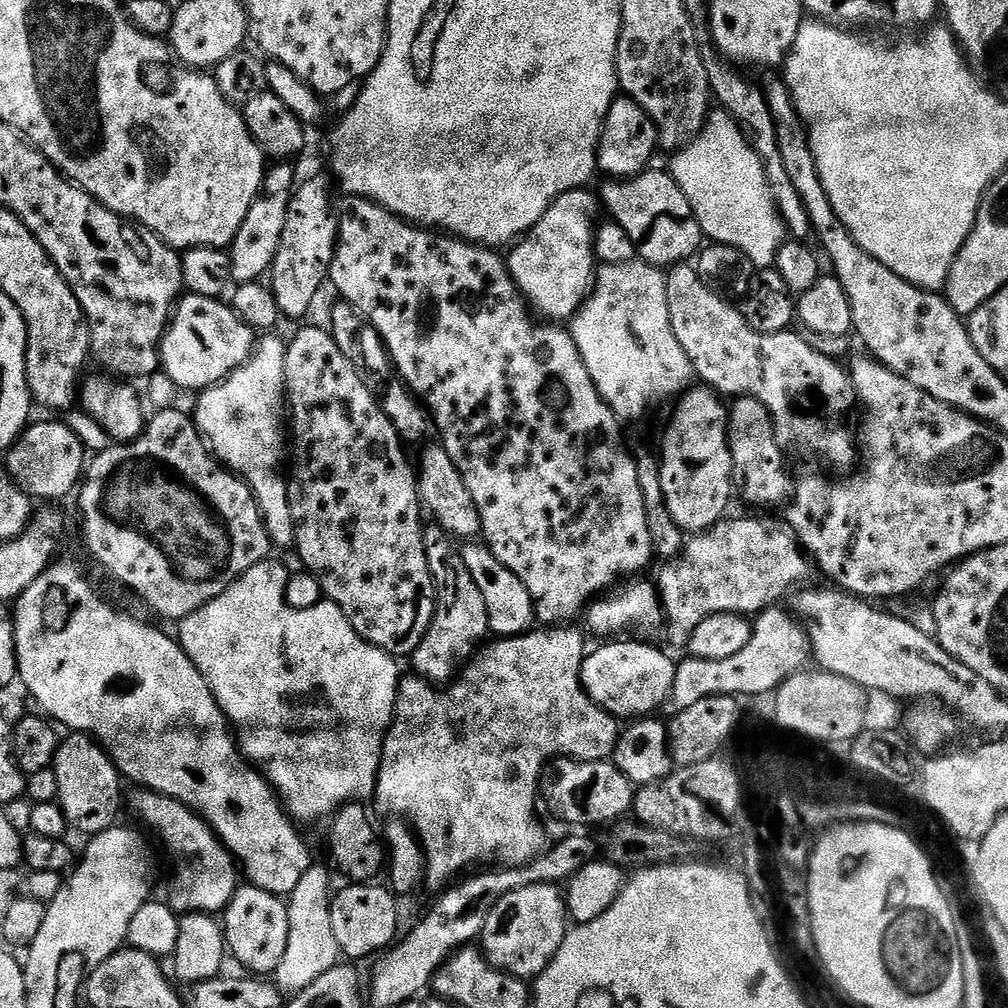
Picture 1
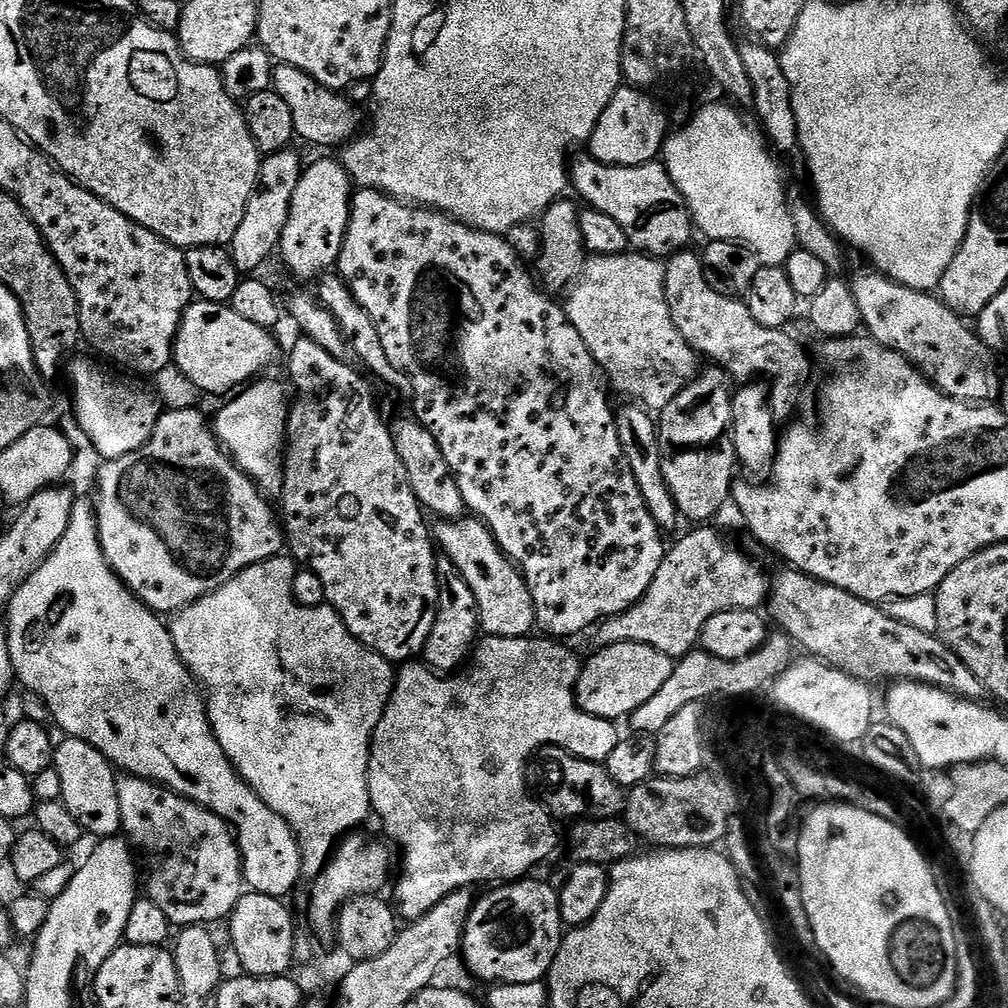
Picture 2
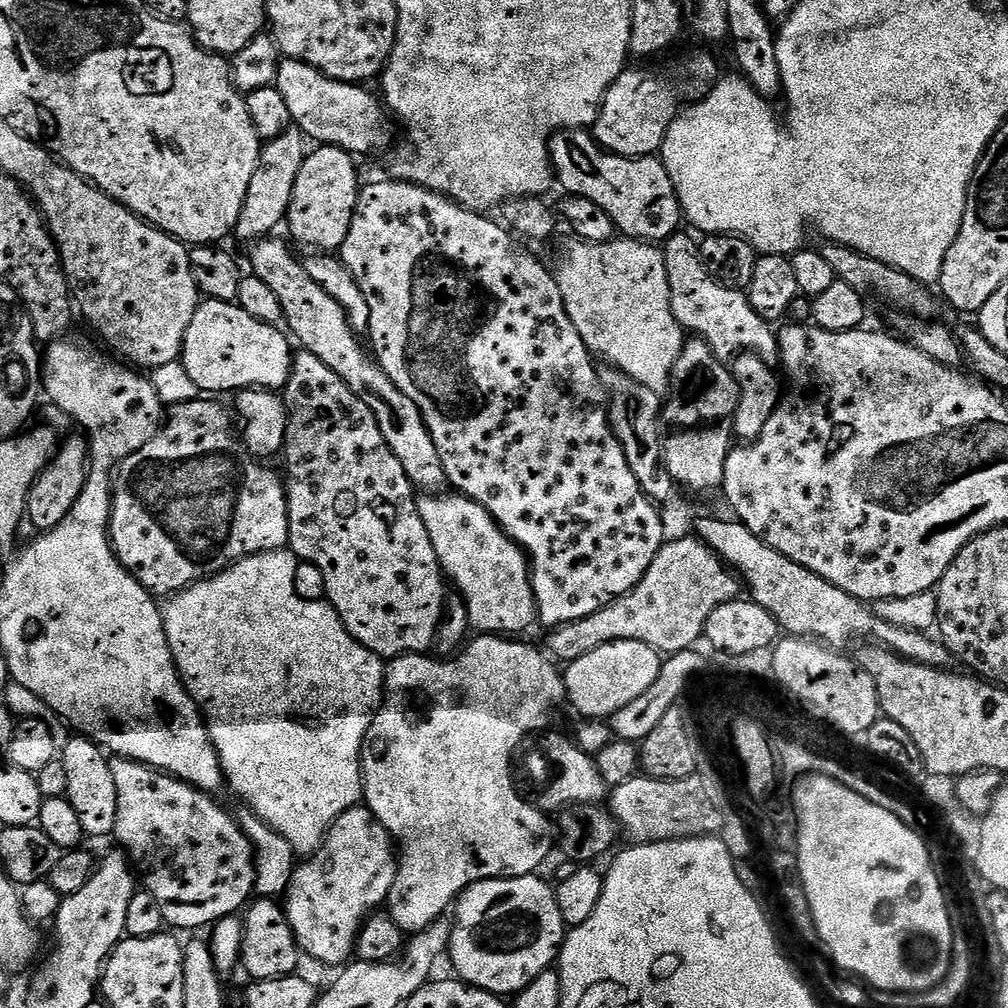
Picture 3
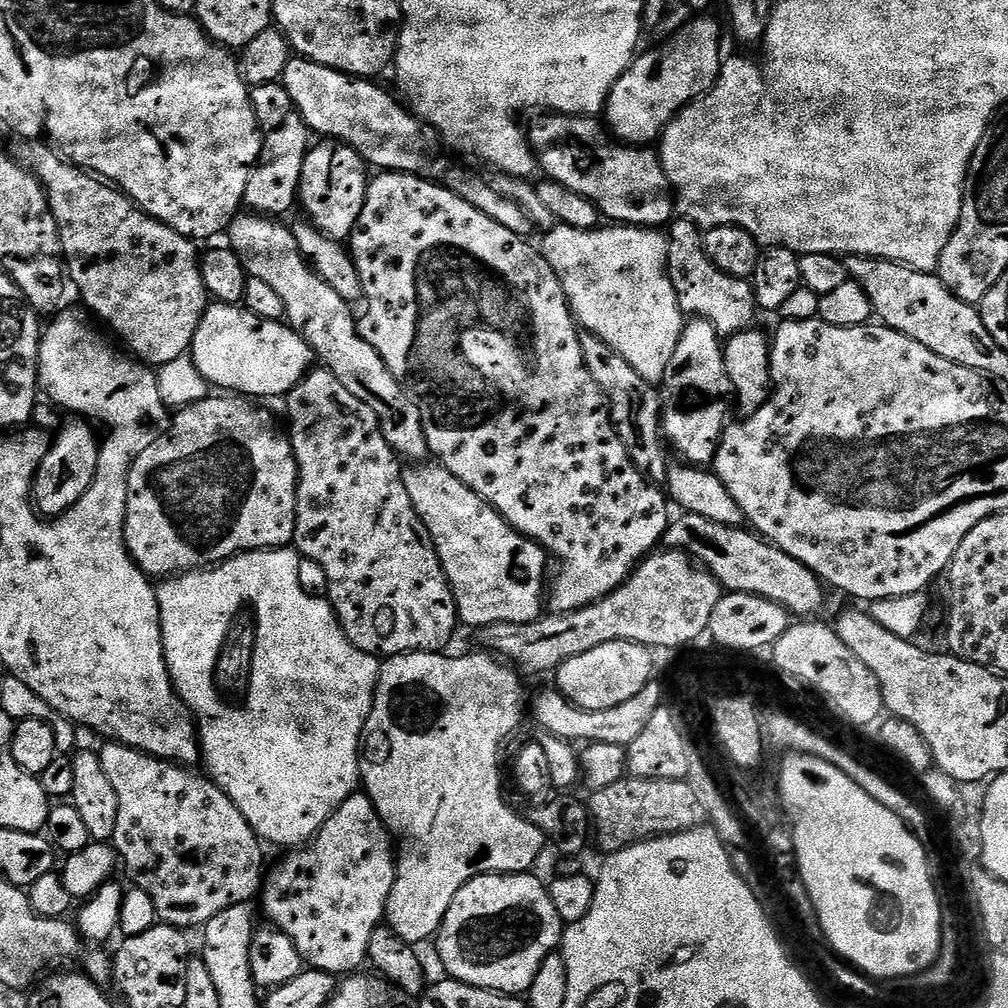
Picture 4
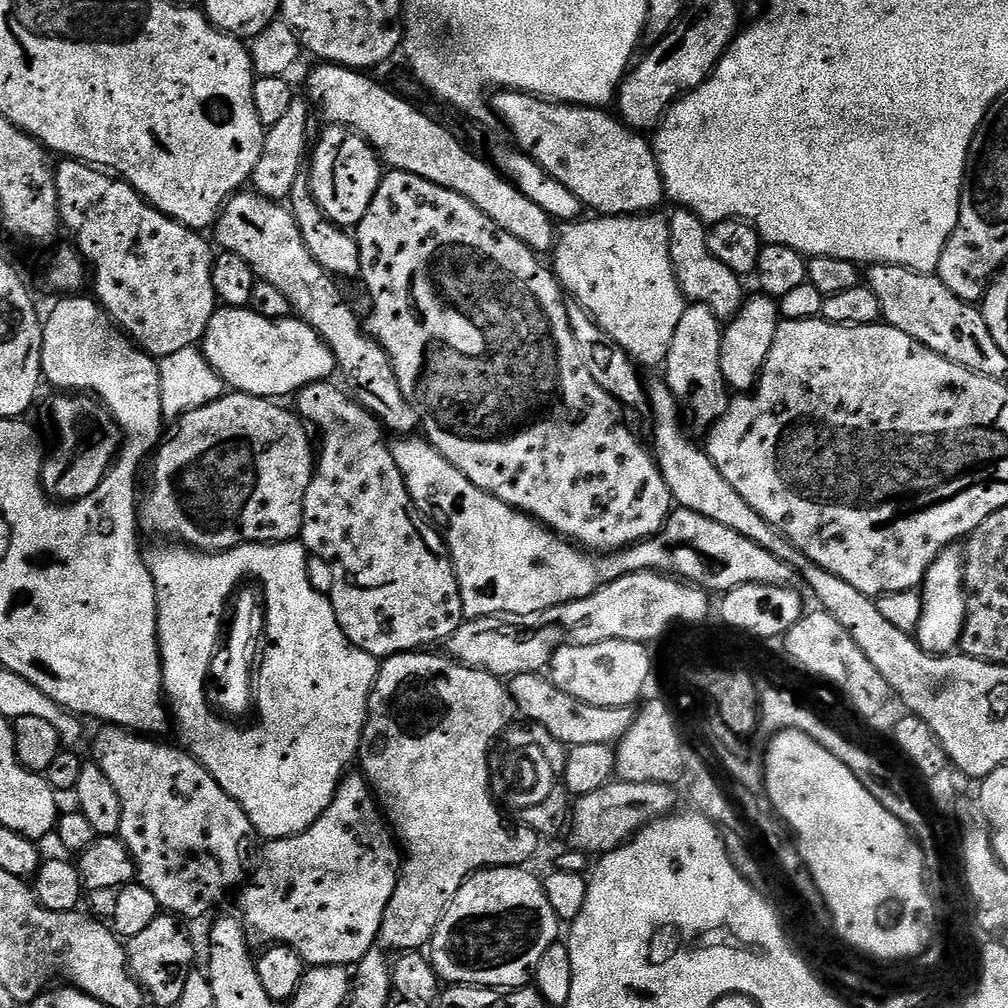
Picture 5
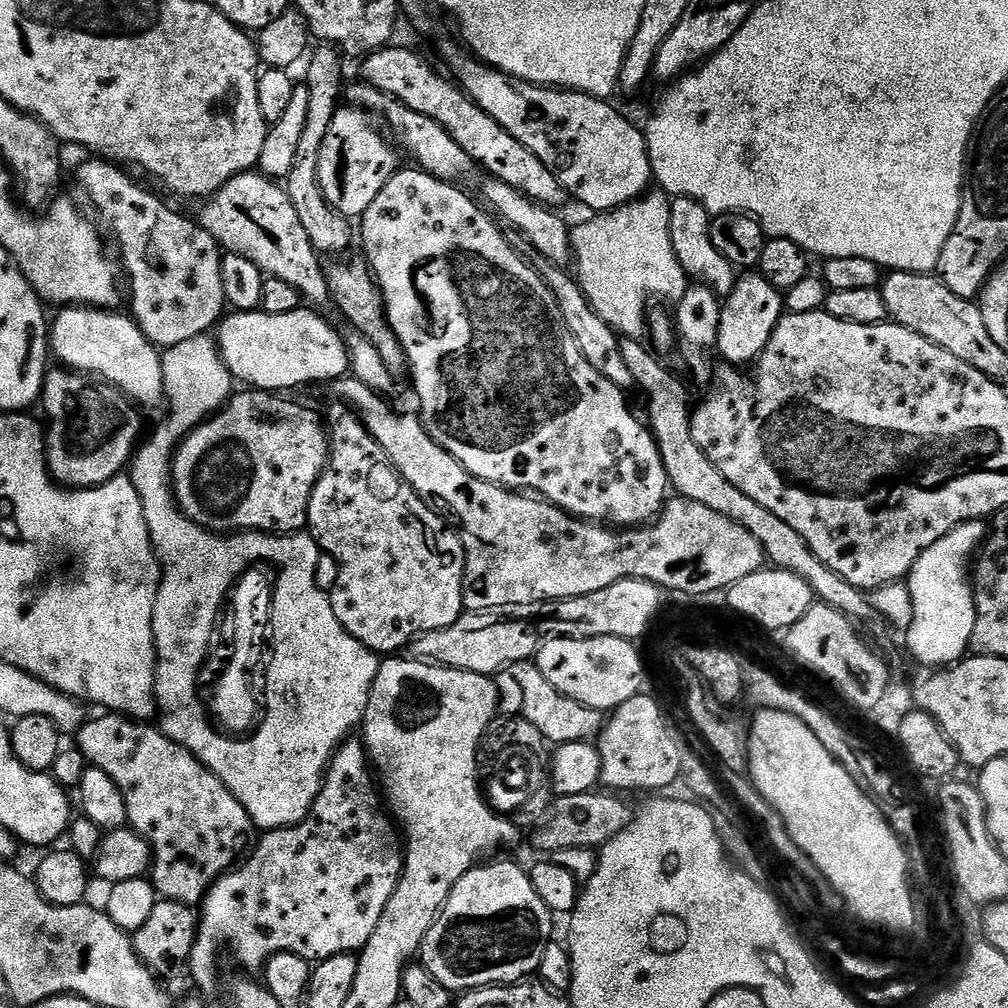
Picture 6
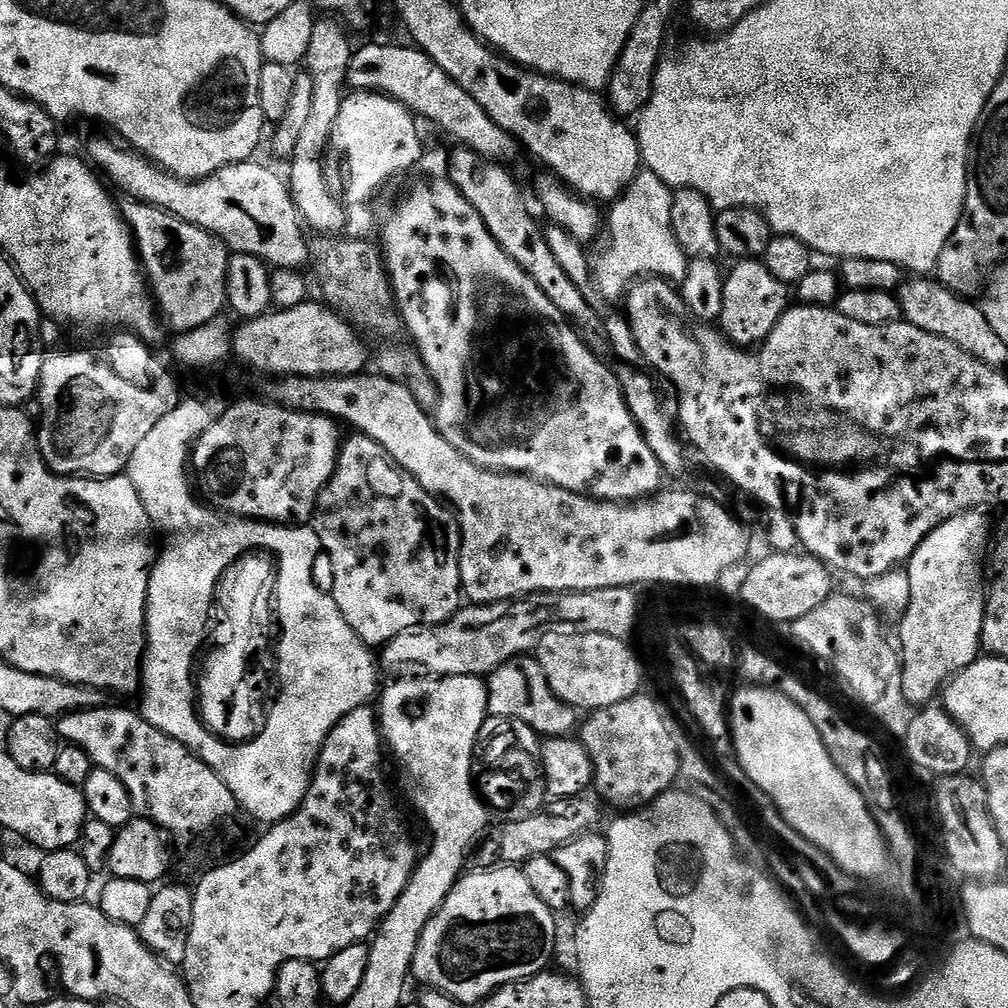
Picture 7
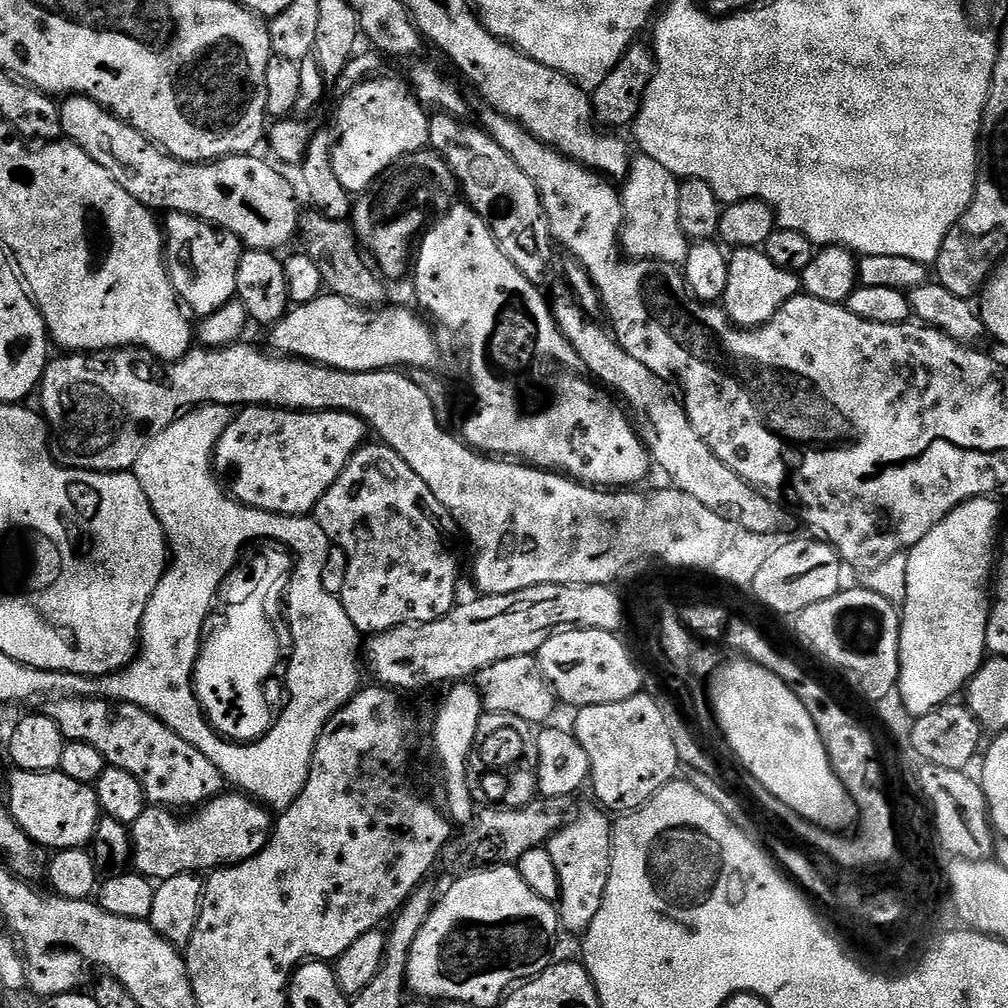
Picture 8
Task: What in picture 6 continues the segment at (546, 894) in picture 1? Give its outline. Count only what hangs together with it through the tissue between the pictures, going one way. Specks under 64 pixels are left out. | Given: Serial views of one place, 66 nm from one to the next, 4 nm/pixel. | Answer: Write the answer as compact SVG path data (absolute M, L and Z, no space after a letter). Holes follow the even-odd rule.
M487 864L471 868L454 886L454 890L450 894L450 898L445 902L440 915L437 916L434 926L430 926L430 930L424 935L424 944L418 953L424 968L430 970L430 974L434 974L434 978L438 978L438 982L442 982L442 986L446 986L456 994L470 992L474 988L490 988L501 984L521 983L525 978L531 977L528 976L531 972L532 975L539 973L542 954L546 954L546 946L553 943L554 940L554 936L552 936L554 913L546 906L546 902L542 902L542 898L538 898L538 890L534 890L531 875L525 869L523 872L516 864Z

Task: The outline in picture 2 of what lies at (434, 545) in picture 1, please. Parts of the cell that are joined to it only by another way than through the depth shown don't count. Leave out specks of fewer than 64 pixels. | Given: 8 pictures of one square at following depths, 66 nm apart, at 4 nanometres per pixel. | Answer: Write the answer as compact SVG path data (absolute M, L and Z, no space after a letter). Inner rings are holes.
M447 558L436 561L436 577L438 578L438 607L434 630L430 630L430 638L426 638L426 646L422 653L423 663L441 673L451 674L469 659L478 637L481 635L478 602L474 598L474 590L466 586L466 578Z

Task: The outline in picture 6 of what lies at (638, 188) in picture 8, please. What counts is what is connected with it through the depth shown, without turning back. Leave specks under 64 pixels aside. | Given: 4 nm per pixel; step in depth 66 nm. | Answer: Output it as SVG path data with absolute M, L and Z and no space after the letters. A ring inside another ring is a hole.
M652 190L639 200L624 204L613 212L593 215L593 220L572 228L572 259L577 282L602 322L606 322L617 334L629 340L645 339L650 311L648 303L651 300L679 302L690 286L690 278L682 270L678 254L674 254L674 242L670 242L671 205L672 200L663 191Z

